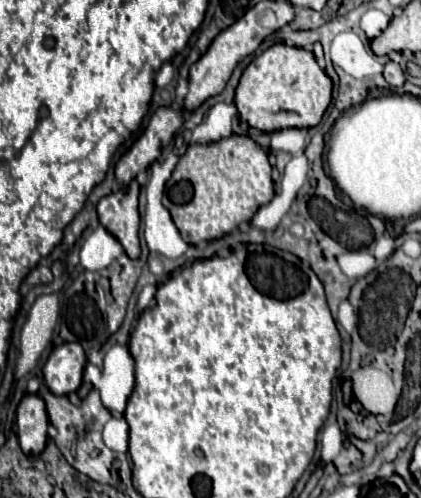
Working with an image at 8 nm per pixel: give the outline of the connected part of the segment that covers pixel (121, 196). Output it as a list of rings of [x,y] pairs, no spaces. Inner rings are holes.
[[[133,180],[125,190],[117,190],[97,204],[101,226],[113,234],[129,258],[139,258],[139,184]]]

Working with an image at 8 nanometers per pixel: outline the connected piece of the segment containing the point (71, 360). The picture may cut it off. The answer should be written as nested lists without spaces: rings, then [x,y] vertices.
[[[81,344],[57,346],[43,366],[43,378],[47,388],[57,396],[67,396],[81,386],[83,368],[87,364]]]

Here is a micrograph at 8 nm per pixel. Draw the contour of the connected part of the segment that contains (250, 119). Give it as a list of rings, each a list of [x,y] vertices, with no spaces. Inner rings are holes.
[[[273,44],[261,56],[257,56],[245,68],[235,94],[239,118],[261,132],[317,126],[329,102],[331,80],[319,68],[315,56],[309,50],[287,44]]]

